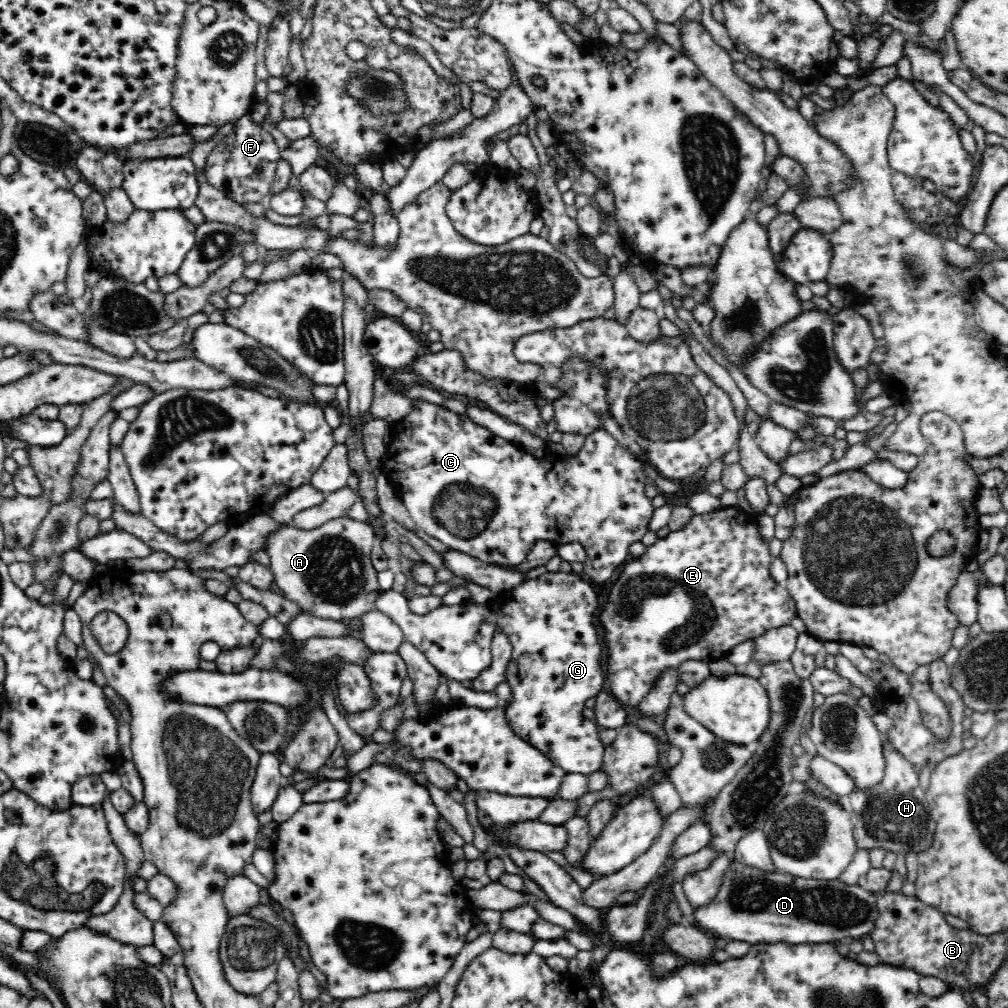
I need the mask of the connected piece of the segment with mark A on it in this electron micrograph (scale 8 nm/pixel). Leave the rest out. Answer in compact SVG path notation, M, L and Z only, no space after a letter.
M340 517L329 520L310 530L302 530L294 525L280 525L268 534L264 551L270 558L269 567L275 576L276 586L282 590L288 600L297 602L304 612L320 618L332 620L358 621L363 614L374 610L374 602L380 596L386 595L378 585L370 553L376 543L372 527L366 521L350 517Z

